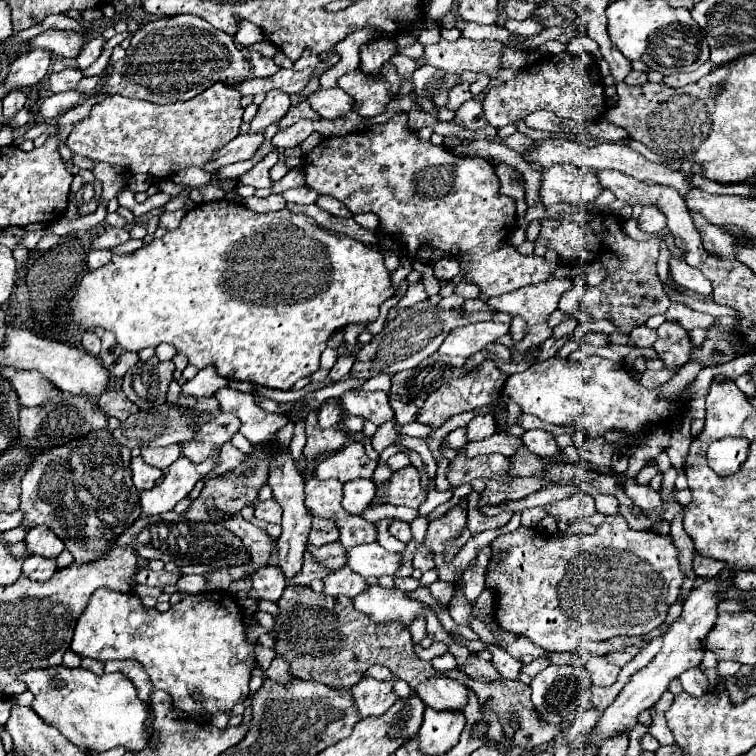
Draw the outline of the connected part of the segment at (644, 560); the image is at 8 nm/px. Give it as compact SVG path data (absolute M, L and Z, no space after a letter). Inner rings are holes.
M607 516L607 520L597 526L595 534L585 534L585 536L577 536L577 534L547 534L547 542L543 532L535 530L535 528L527 528L527 526L519 526L513 532L501 534L491 542L493 548L493 558L499 558L497 564L489 570L487 580L485 580L485 588L495 592L497 598L497 608L495 608L495 618L499 622L501 628L513 632L513 634L521 634L527 636L535 646L541 646L547 652L577 652L581 648L581 644L585 642L603 642L609 640L613 636L635 636L635 634L647 634L655 628L659 628L663 624L663 620L667 618L667 610L669 606L677 600L679 596L679 588L681 588L681 580L685 580L685 574L681 572L681 568L677 568L677 548L673 548L673 540L669 540L669 536L657 534L657 532L633 532L627 526L627 520L623 516ZM563 580L563 610L561 610L561 596L559 596L559 586Z

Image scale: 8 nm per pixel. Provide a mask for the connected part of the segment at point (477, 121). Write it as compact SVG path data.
M469 100L465 102L457 112L455 112L455 118L451 120L453 124L459 124L467 130L483 130L489 122L485 120L485 114L483 114L483 108L481 108L481 102L477 100Z

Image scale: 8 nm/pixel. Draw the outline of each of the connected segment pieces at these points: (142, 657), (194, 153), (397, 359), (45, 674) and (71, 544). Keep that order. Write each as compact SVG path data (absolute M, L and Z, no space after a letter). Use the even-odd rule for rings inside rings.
M99 588L93 592L91 600L89 600L89 606L85 608L85 612L81 614L81 618L77 620L77 626L75 626L75 634L73 634L73 652L79 654L81 658L89 656L93 660L137 660L143 664L145 672L149 674L151 682L153 682L153 688L161 688L165 692L171 694L173 698L173 704L185 712L201 712L201 714L213 714L213 712L229 712L237 702L243 702L247 696L249 696L249 670L253 668L255 664L255 658L253 658L253 646L245 640L245 626L243 626L243 612L239 608L239 604L235 602L233 596L229 594L215 594L215 592L209 592L209 594L187 594L181 602L173 604L167 612L159 612L157 608L145 608L141 604L141 600L127 592L127 594L121 594L121 592L115 592L115 590L107 590L107 588Z
M217 82L197 98L177 104L153 104L129 96L105 96L91 108L85 120L79 120L73 126L67 146L79 156L121 166L132 175L149 170L155 178L163 179L189 166L201 168L201 164L213 160L213 152L239 134L241 118L241 92L225 82Z
M419 302L413 308L401 310L399 316L393 320L397 324L389 324L377 336L373 336L373 340L357 356L357 362L353 364L351 372L357 378L369 380L371 376L375 376L379 372L395 374L395 372L401 372L407 368L415 368L421 360L425 360L427 356L431 356L439 348L443 338L453 328L465 326L471 322L493 320L493 314L493 312L465 312L463 316L457 316L457 314L453 314L453 310L439 310L437 306L431 306L429 302Z
M55 666L23 672L19 678L27 682L29 690L35 694L31 708L81 750L99 754L117 746L125 750L157 748L157 734L147 726L153 712L149 704L139 700L133 682L123 674L97 676L83 668Z
M93 430L89 436L81 436L65 446L37 456L21 480L21 512L25 514L21 524L29 524L29 528L39 524L49 526L65 542L65 548L73 554L77 564L95 560L101 552L109 550L113 538L133 524L141 514L139 490L131 482L129 462L129 448L119 444L109 430Z

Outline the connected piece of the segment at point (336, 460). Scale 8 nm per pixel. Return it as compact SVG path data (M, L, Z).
M351 442L345 448L317 460L313 476L319 480L337 478L341 482L349 482L357 478L373 478L375 468L377 462L365 454L363 444Z

